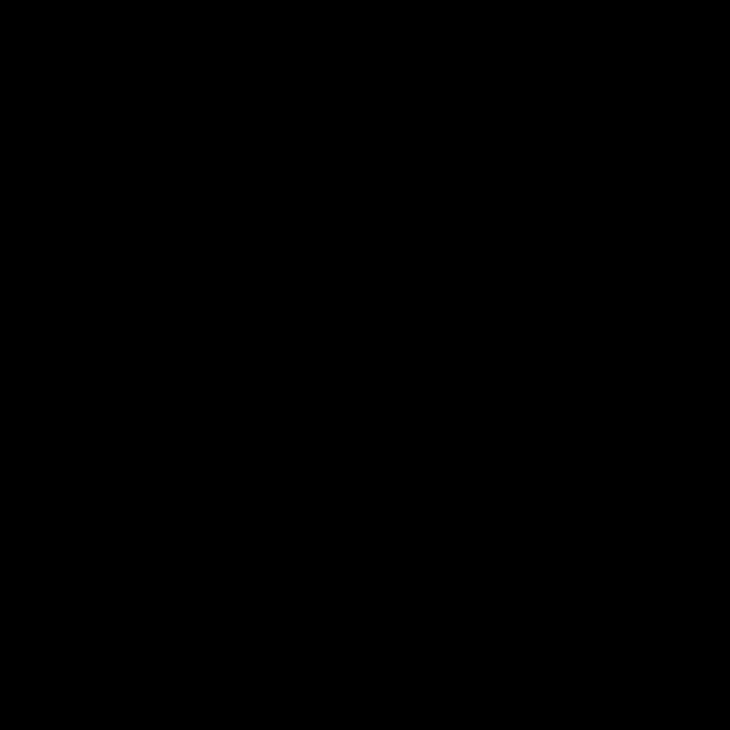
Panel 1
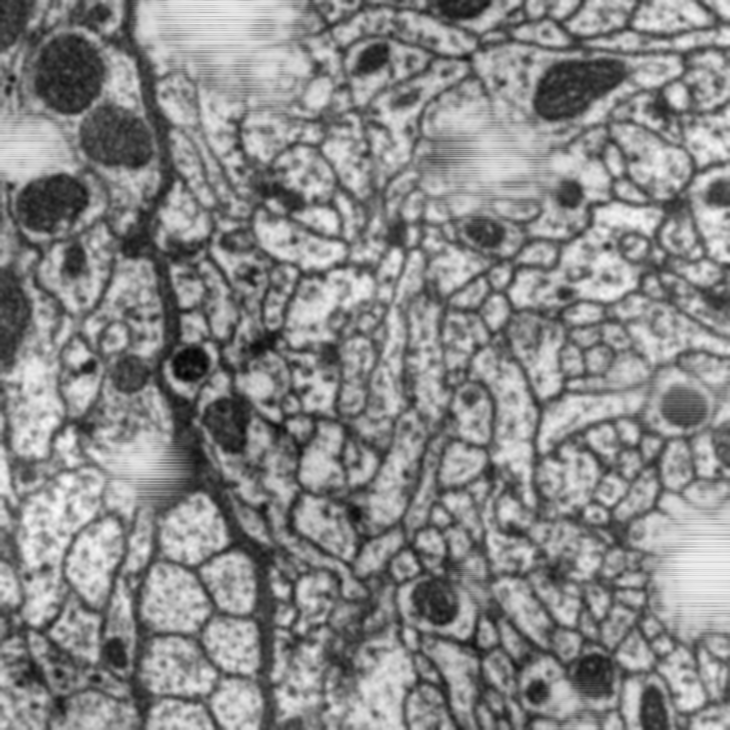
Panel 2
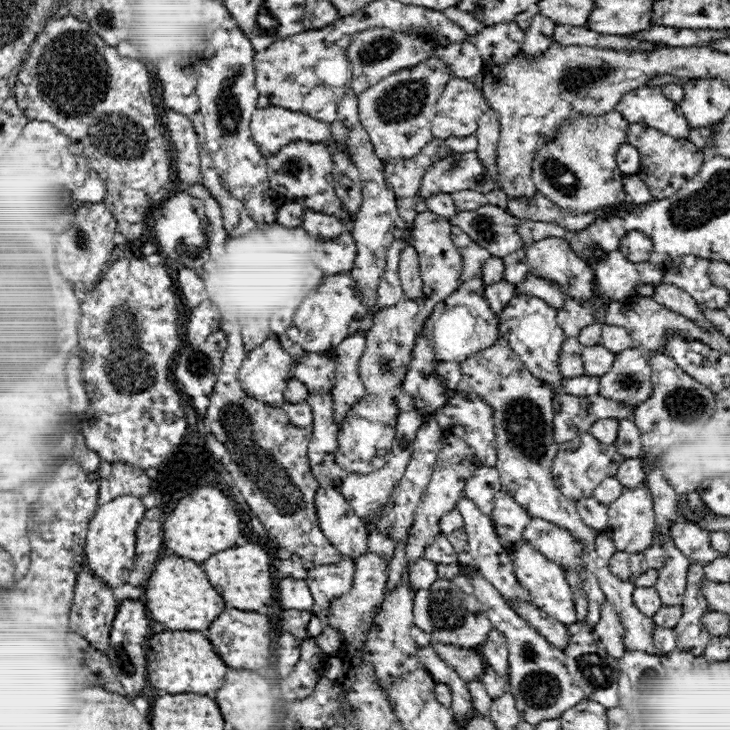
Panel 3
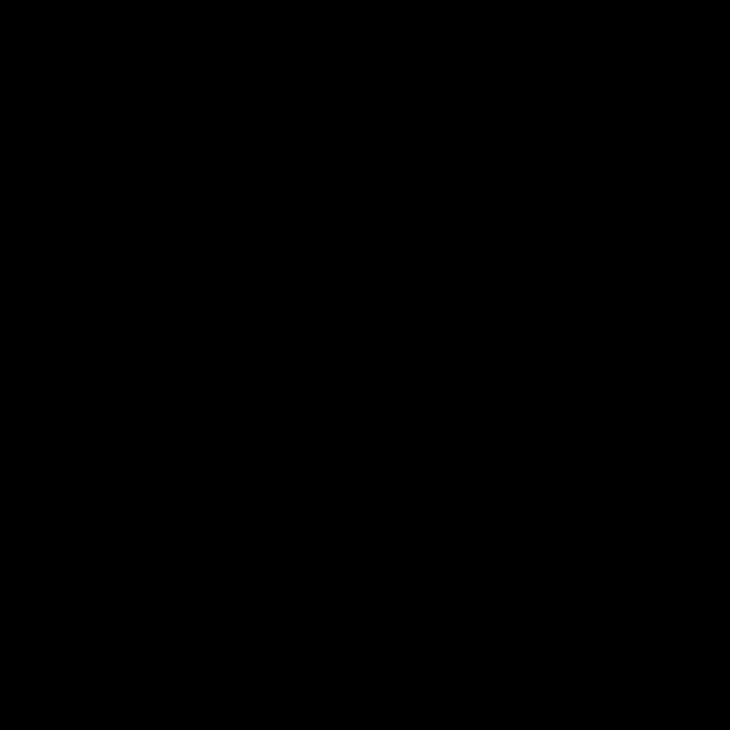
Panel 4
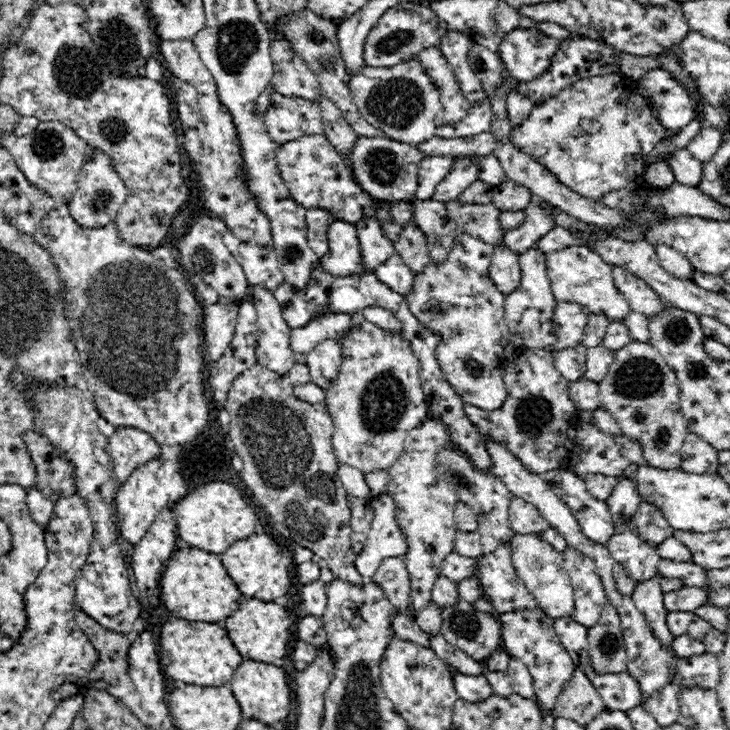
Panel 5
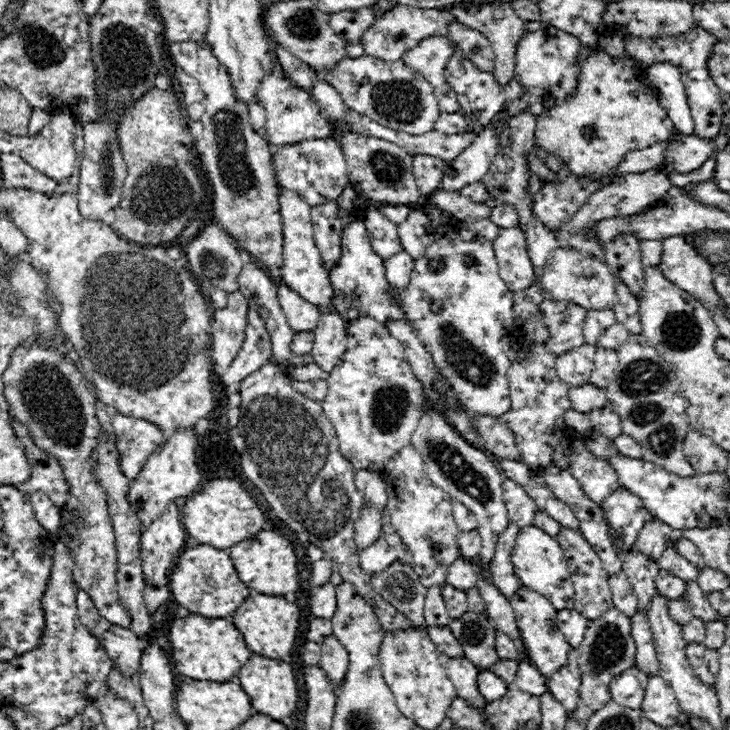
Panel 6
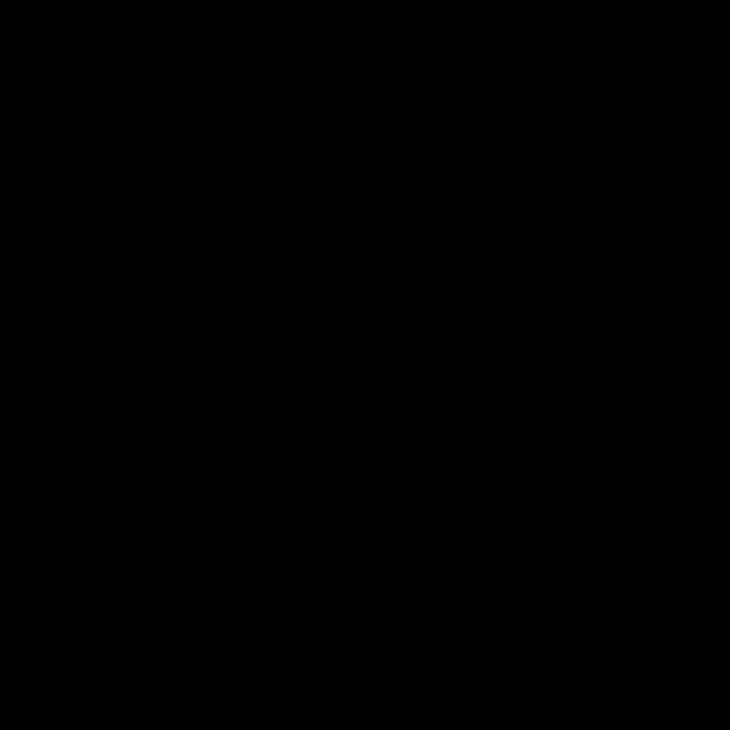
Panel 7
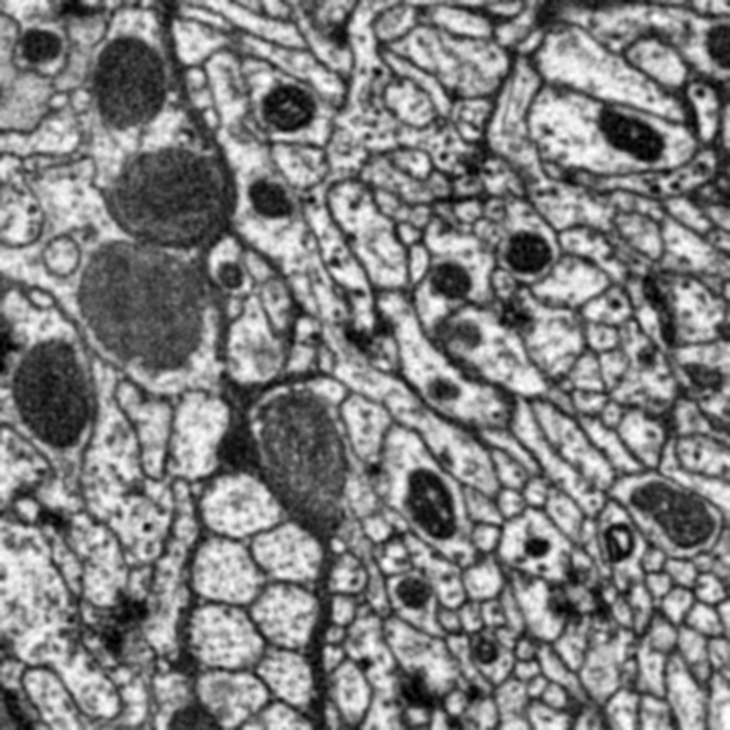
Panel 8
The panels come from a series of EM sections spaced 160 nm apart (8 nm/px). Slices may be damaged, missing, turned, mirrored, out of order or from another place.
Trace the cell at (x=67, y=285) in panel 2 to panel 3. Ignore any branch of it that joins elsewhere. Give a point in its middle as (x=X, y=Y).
(x=84, y=248)

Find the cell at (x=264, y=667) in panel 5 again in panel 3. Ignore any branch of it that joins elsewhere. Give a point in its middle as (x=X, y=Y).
(x=246, y=700)

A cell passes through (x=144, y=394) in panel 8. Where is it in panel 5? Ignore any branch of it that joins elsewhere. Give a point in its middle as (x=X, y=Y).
(x=130, y=447)

